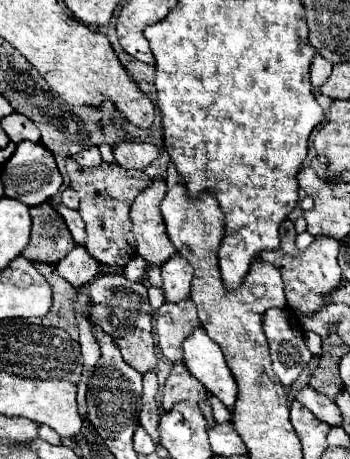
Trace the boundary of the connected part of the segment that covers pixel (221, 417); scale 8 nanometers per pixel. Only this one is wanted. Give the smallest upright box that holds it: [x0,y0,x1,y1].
[211,396,231,424]

